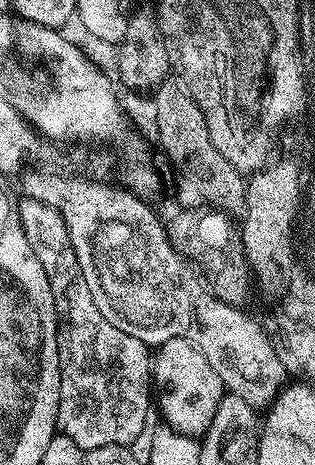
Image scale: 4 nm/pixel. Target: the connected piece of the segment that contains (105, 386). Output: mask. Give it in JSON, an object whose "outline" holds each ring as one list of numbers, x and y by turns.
{"outline":[[25,196,19,202,19,206,22,231,34,255,38,255,38,263,42,263,42,271,46,271,46,279,50,279,50,291,54,295,56,304,58,322,56,334,60,360,60,402,56,424,59,432,65,437,74,439,74,443,78,443,78,447,83,449,107,445,131,446,133,444,131,441,136,441,143,435,144,424,148,421,148,389,150,393,154,385,153,354,149,346,142,343,142,339,130,335,127,328,121,327,107,312,104,314,96,306,97,294,90,284,89,274,87,277,83,267,80,266,81,254,74,244,73,234,68,224,64,222,62,214,46,202,29,196]]}

